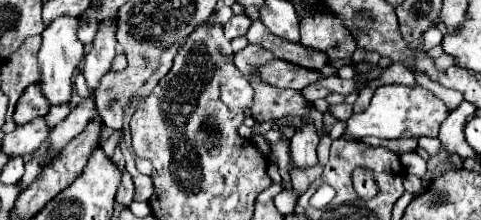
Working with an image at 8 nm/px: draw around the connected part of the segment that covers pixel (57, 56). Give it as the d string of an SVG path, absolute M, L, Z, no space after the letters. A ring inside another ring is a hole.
M56 19L42 33L42 47L38 51L38 67L40 67L40 91L50 101L50 105L68 103L72 97L72 77L78 63L84 59L84 45L78 43L76 37L78 19Z

